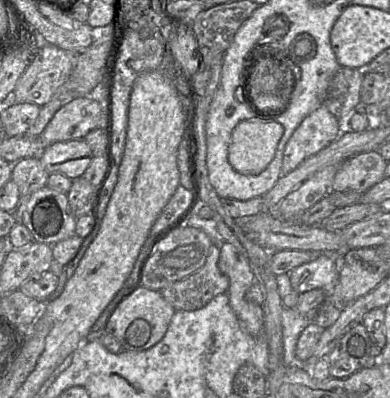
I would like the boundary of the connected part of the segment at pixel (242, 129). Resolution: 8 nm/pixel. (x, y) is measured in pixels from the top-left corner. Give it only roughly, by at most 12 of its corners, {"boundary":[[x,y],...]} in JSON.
{"boundary":[[265,118],[239,122],[229,163],[260,174],[272,161],[283,131]]}

